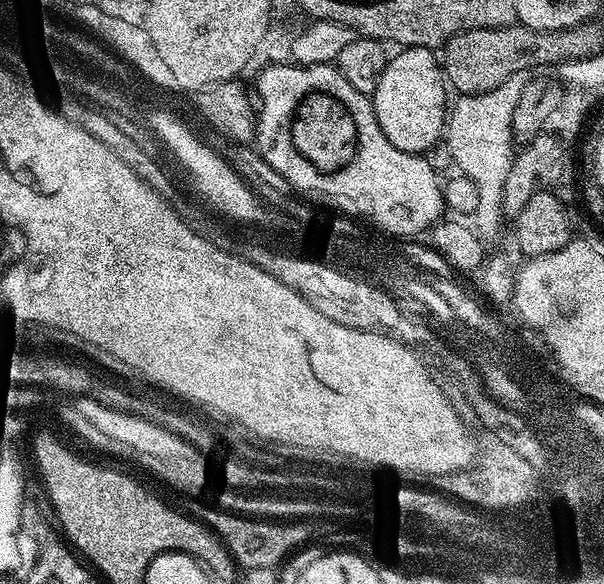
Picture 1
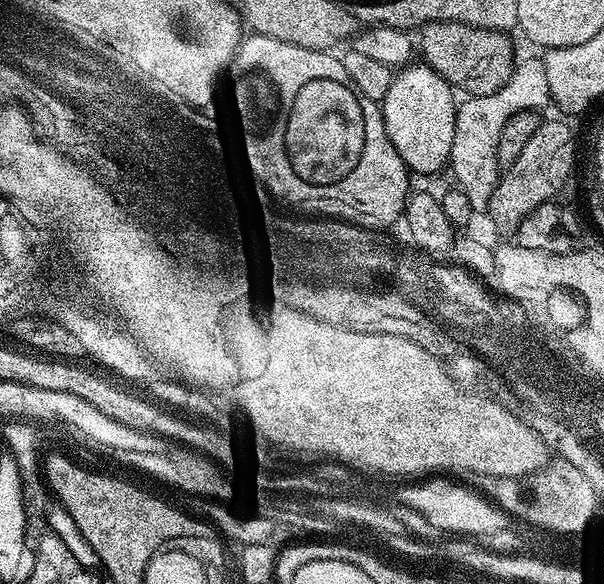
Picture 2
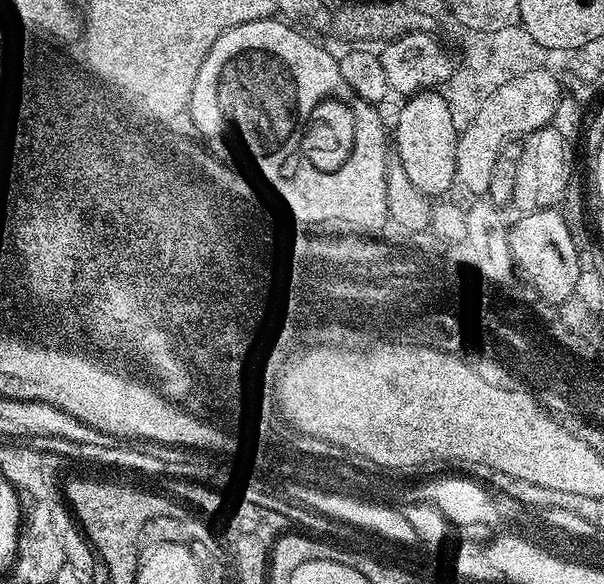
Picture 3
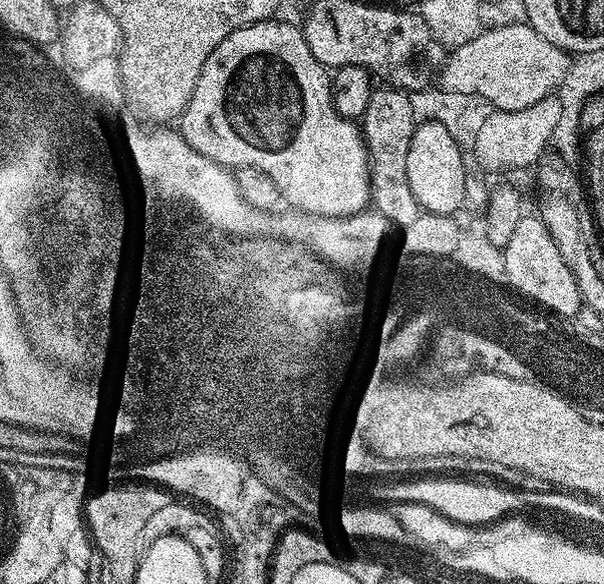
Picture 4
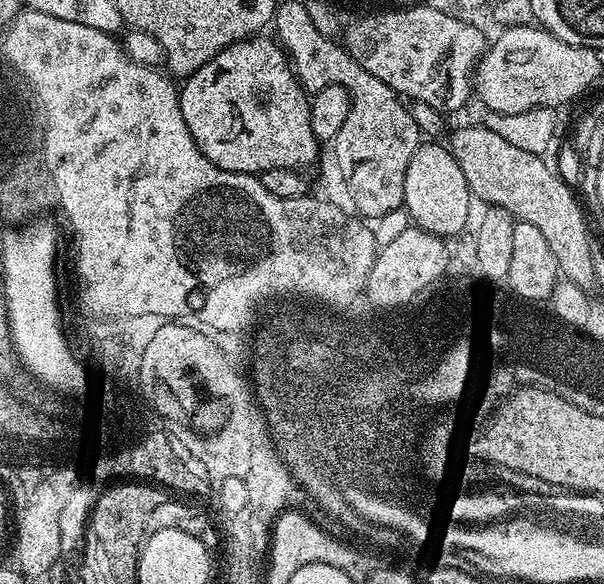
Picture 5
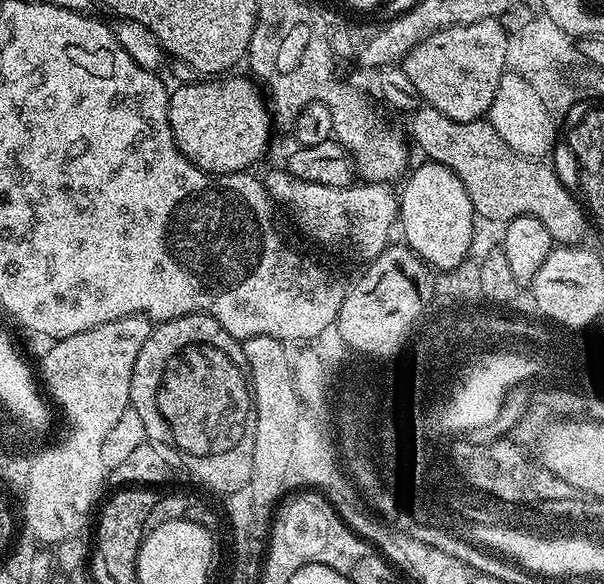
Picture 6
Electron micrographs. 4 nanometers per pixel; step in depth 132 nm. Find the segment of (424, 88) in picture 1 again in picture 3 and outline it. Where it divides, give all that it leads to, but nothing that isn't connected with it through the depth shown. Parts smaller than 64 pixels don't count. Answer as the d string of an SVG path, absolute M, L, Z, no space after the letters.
M429 90L427 92L418 92L414 96L409 96L403 101L400 113L396 116L396 136L394 132L394 152L402 162L402 170L426 194L429 198L443 197L444 191L451 184L457 183L456 179L456 141L458 139L458 129L451 118L451 106L444 99L439 91Z

